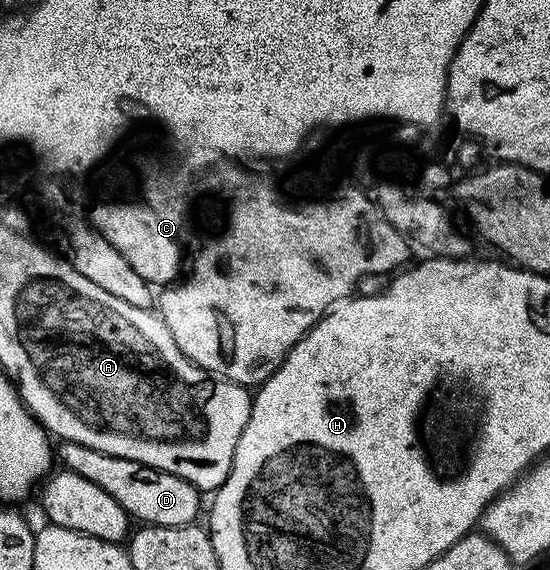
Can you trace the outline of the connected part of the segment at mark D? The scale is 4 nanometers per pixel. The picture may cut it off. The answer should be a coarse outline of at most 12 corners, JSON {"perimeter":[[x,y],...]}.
{"perimeter":[[66,441],[57,459],[132,520],[185,527],[201,492],[181,477]]}

